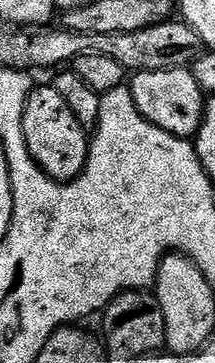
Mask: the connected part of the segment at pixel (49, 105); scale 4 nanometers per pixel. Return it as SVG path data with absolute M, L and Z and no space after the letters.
M55 85L37 86L30 93L24 110L24 136L30 157L34 157L37 165L52 179L70 183L84 171L90 150L89 132L74 117L74 113L70 113L70 105L66 105Z

